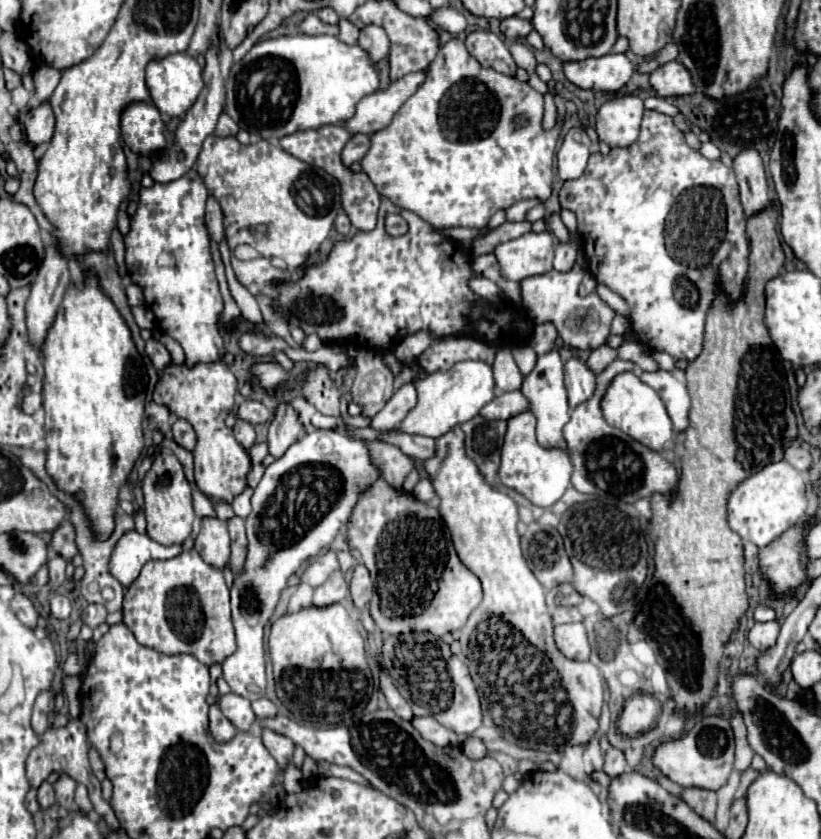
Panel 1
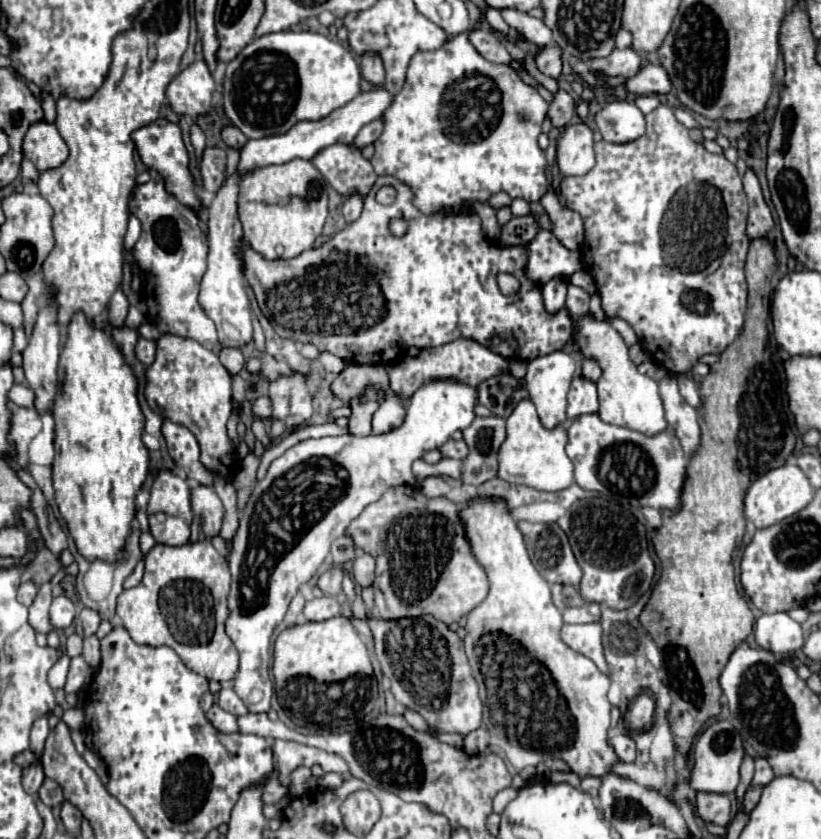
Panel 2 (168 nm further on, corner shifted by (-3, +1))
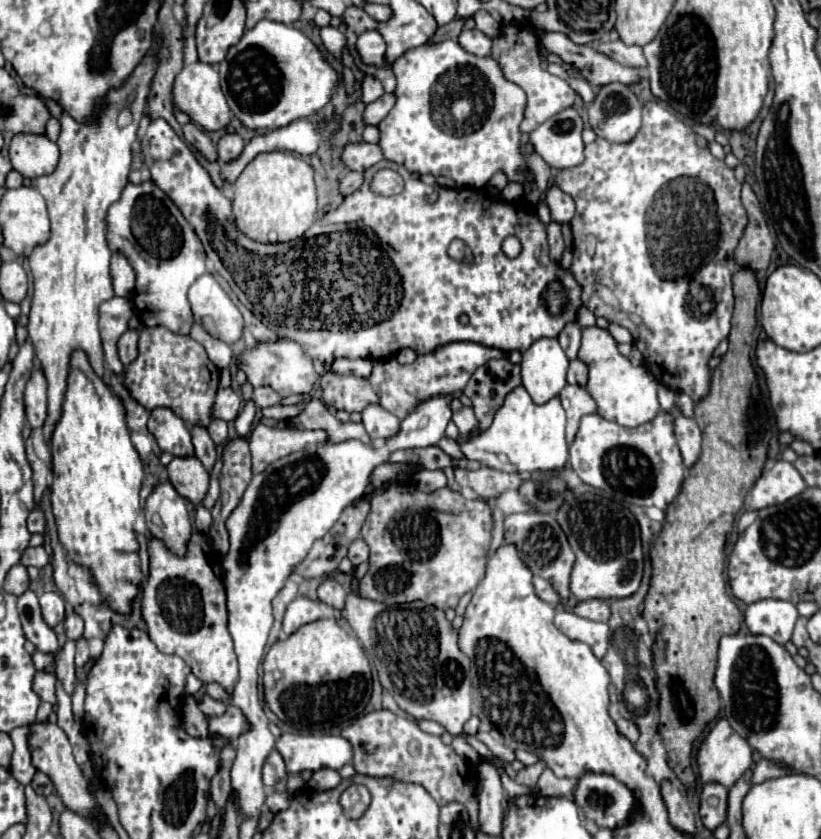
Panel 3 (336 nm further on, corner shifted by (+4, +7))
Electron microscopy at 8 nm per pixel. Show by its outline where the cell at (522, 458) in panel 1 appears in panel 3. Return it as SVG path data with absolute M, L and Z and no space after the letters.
M518 387L508 395L504 405L494 417L494 423L468 439L458 439L466 459L480 461L502 473L534 473L534 471L562 471L568 465L568 443L564 437L566 415L556 399L544 405L534 405L528 391Z

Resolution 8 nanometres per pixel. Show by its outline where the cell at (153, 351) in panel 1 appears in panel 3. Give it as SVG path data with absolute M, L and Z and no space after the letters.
M128 329L120 341L118 341L118 353L120 353L120 361L124 365L124 369L136 359L138 355L138 331Z

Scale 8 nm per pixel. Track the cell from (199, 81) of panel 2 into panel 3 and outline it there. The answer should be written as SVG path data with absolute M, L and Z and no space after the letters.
M196 61L192 65L184 65L182 71L176 75L174 89L172 89L172 101L178 109L182 109L190 119L198 125L202 125L206 131L224 129L230 123L230 107L226 103L226 97L220 89L218 73L212 69L212 65Z

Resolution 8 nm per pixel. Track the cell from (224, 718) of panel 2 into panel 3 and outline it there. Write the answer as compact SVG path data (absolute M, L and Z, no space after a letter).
M204 695L202 701L200 701L200 709L204 711L206 717L220 717L220 715L224 715L226 705L216 701L216 699L212 699L212 697L208 697L208 695Z

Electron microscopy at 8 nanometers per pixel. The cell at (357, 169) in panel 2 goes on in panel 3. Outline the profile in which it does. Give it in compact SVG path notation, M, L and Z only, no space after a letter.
M348 143L342 151L342 163L348 167L348 171L366 171L378 161L382 161L382 151L378 145L368 143Z

